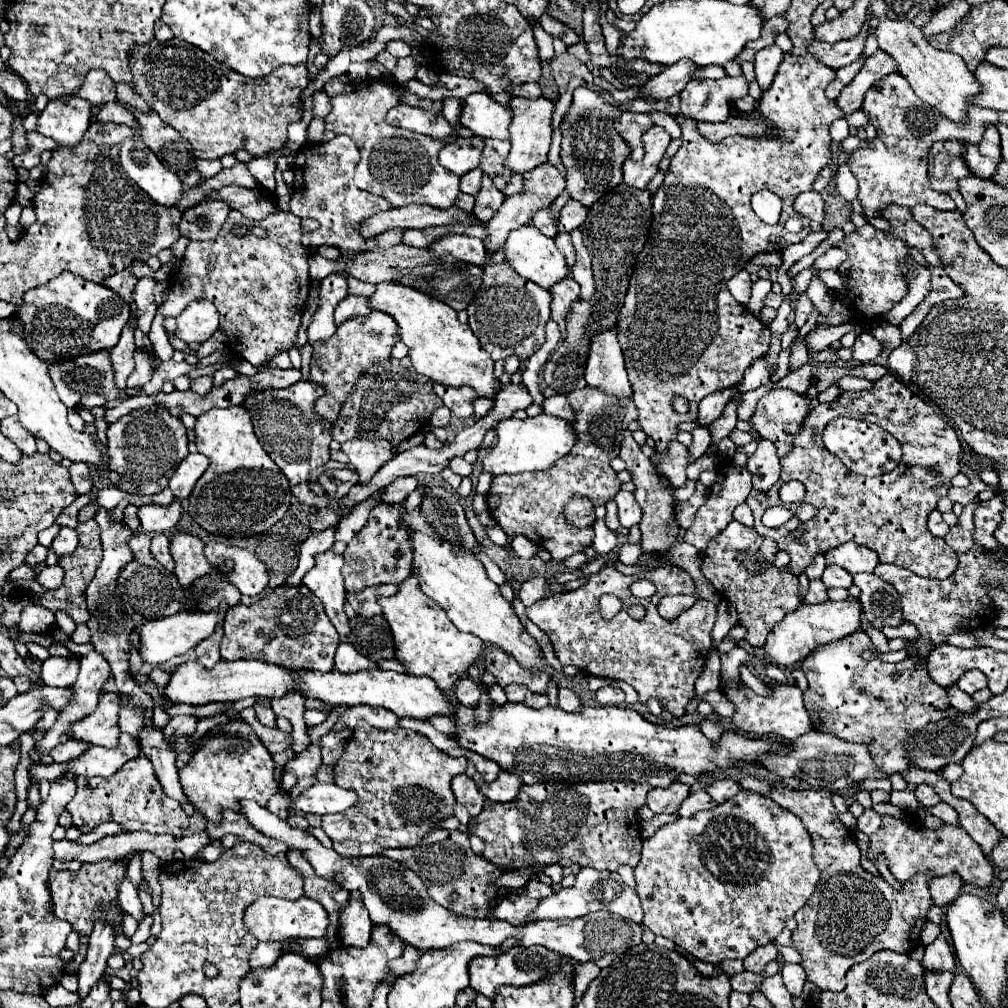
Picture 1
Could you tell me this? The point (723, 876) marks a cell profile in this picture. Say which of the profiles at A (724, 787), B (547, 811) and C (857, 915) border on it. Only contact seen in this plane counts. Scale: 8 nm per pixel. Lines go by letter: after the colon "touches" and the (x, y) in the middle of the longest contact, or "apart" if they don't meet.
A: touches (731, 797)
B: touches (640, 854)
C: touches (811, 847)

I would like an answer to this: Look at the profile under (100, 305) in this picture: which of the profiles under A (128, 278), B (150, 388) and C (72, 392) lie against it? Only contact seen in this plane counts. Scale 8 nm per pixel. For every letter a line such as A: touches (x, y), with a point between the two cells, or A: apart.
A: touches (116, 293)
B: apart
C: touches (78, 355)

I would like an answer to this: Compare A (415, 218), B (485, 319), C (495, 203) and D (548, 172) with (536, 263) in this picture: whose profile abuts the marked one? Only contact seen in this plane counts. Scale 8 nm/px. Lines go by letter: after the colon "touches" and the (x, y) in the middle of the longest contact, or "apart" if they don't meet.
A: apart
B: touches (525, 277)
C: apart
D: touches (515, 229)

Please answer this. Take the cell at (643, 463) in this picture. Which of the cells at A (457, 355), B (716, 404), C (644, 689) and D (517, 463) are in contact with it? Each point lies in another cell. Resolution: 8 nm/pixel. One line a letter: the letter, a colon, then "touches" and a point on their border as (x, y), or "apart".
A: apart
B: apart
C: touches (654, 552)
D: apart

